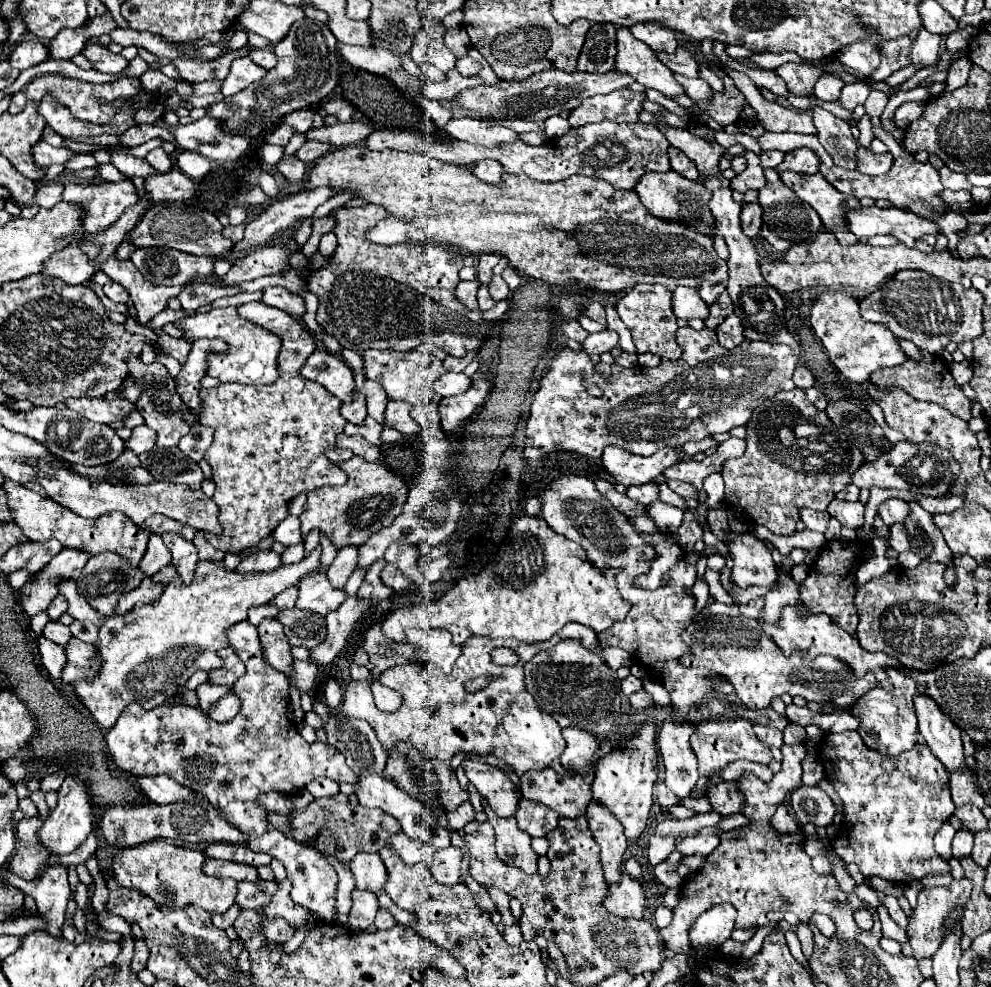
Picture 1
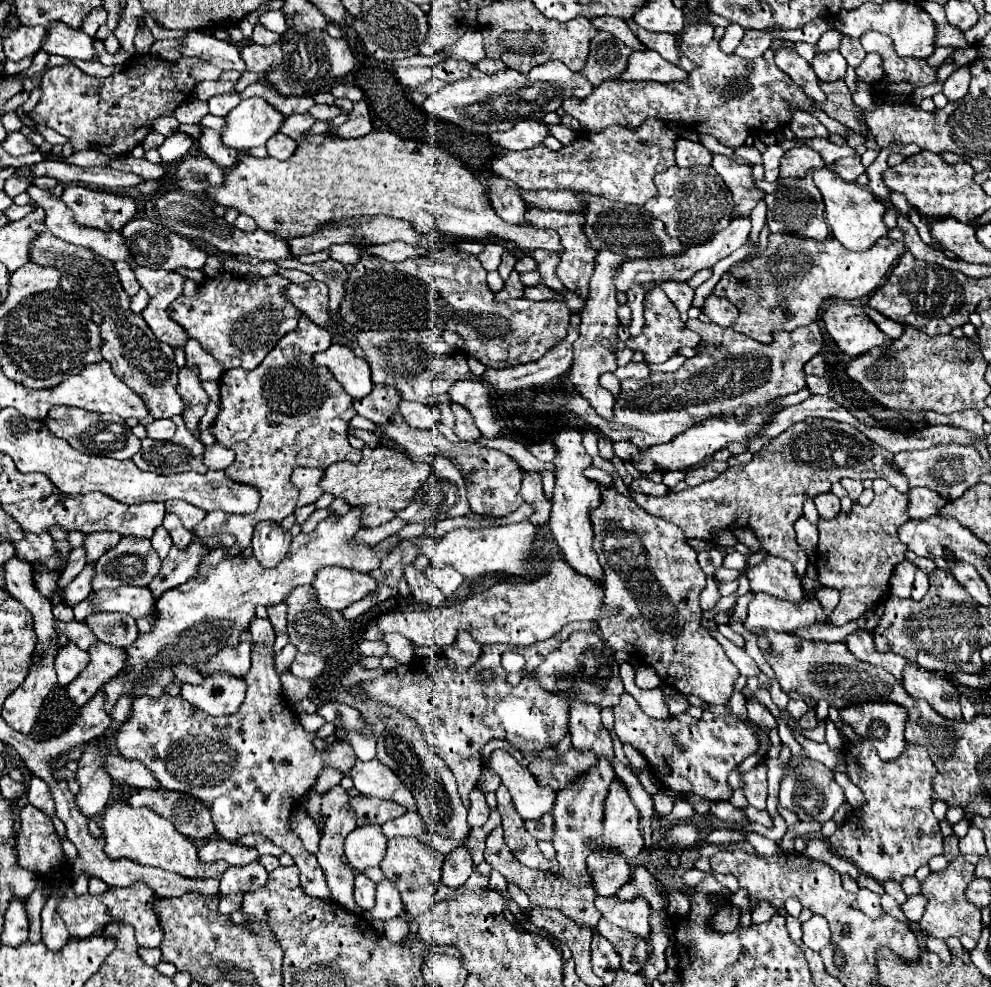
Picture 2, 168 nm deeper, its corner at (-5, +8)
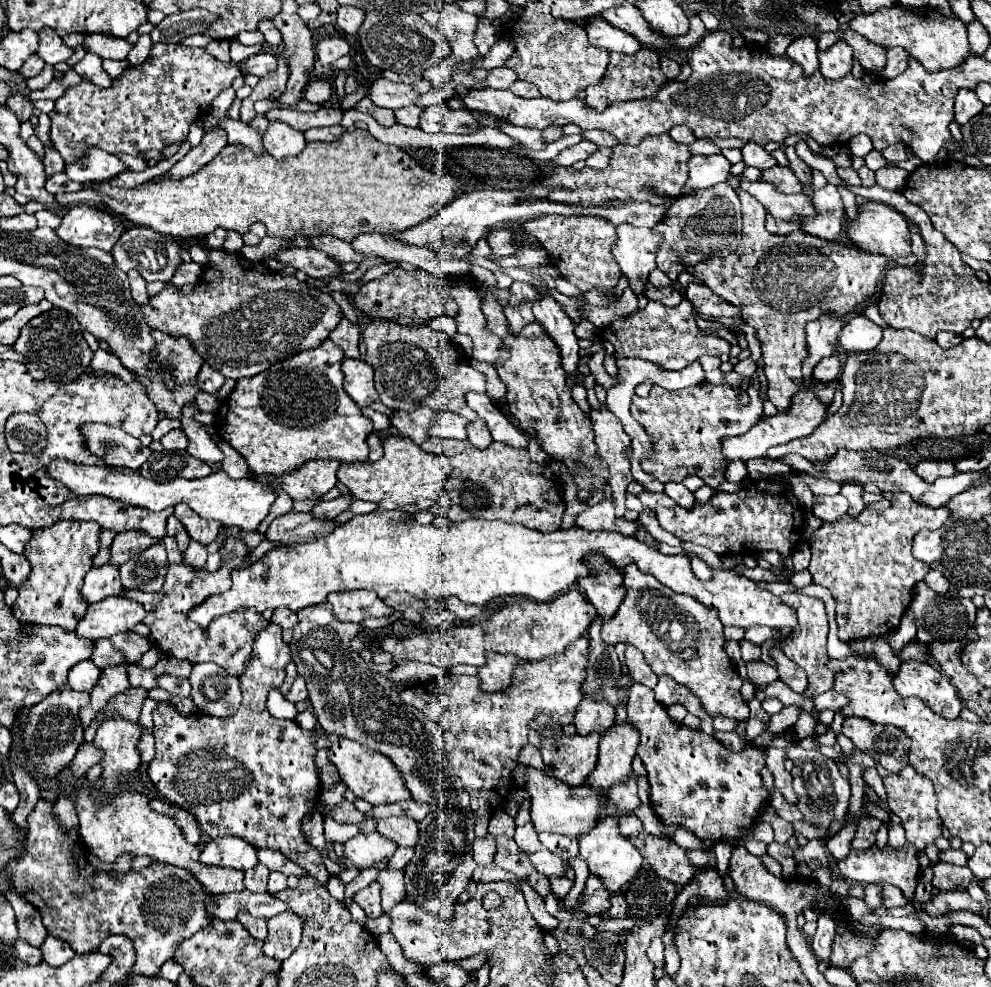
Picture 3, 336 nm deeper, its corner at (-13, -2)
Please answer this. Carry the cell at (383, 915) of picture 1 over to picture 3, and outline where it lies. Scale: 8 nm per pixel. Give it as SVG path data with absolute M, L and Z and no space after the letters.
M382 870L378 882L382 884L382 910L388 914L392 906L404 898L404 872L402 870Z

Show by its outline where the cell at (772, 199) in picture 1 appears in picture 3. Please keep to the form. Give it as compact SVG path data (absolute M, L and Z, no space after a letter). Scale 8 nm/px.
M826 184L822 190L816 190L812 194L812 200L820 214L814 218L804 218L802 230L808 230L808 234L826 240L838 240L846 214L838 188L834 184Z

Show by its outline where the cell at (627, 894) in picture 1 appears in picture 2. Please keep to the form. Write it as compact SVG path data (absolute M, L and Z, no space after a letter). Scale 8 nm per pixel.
M598 896L596 908L604 912L604 918L620 928L628 928L630 932L638 934L640 938L648 938L650 934L650 904L636 896L634 900L620 900L618 896Z

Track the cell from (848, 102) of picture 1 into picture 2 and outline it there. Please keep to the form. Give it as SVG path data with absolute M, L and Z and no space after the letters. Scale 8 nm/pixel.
M868 54L864 58L864 62L856 68L856 76L860 82L864 82L866 86L874 86L882 80L884 70L882 70L882 58L878 54Z

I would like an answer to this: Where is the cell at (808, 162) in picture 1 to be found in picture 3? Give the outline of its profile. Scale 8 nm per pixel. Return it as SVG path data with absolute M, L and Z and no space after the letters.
M772 166L768 170L762 170L760 178L764 178L766 182L772 182L776 186L776 190L782 190L784 194L802 192L802 182L794 176L794 172L790 168Z

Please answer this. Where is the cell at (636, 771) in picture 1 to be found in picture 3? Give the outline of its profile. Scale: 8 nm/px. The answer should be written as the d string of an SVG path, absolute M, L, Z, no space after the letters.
M610 816L602 818L592 832L580 836L578 844L580 844L578 858L588 862L590 874L598 876L602 880L604 888L608 888L608 892L620 892L624 888L624 884L628 884L642 866L642 858L640 858L638 850L624 836L620 836L620 832L616 828L616 820Z

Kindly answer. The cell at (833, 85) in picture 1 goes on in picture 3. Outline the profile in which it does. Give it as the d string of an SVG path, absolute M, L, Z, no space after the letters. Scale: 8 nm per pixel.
M836 42L828 50L818 54L820 58L820 72L826 78L842 78L852 68L852 48L846 42Z

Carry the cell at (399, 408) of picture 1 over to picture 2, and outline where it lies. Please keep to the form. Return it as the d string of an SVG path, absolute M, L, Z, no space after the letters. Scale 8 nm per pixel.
M400 402L398 414L406 420L406 424L412 424L412 428L418 430L430 430L438 424L440 420L440 410L438 408L428 408L418 402Z

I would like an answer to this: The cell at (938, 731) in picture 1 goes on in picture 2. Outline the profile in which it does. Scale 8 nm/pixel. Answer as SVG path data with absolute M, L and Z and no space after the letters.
M910 664L910 666L906 666L906 670L902 674L902 684L912 698L926 700L932 706L932 710L938 712L940 716L944 716L948 720L962 718L960 704L958 704L960 694L952 682L938 678L938 676L930 674L928 670L922 670L916 664Z

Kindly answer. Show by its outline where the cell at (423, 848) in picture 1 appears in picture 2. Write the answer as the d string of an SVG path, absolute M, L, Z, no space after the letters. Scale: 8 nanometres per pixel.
M408 810L404 816L388 820L382 826L382 834L386 838L396 838L396 836L416 836L418 838L426 834L426 828L424 828L424 820L420 820L420 814L414 810Z

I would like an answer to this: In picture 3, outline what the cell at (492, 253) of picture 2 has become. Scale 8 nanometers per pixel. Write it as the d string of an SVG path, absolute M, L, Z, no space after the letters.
M508 228L492 230L492 234L488 234L488 244L492 248L492 254L496 254L496 256L512 256L512 254L516 254L514 244L512 244L512 234L510 234Z

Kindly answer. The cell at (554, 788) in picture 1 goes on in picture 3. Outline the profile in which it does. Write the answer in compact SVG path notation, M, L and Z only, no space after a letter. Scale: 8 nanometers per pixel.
M592 732L588 736L568 736L560 734L558 740L544 738L540 734L542 746L540 754L548 768L548 774L566 782L568 786L582 786L588 780L588 774L596 768L596 754L600 734Z

